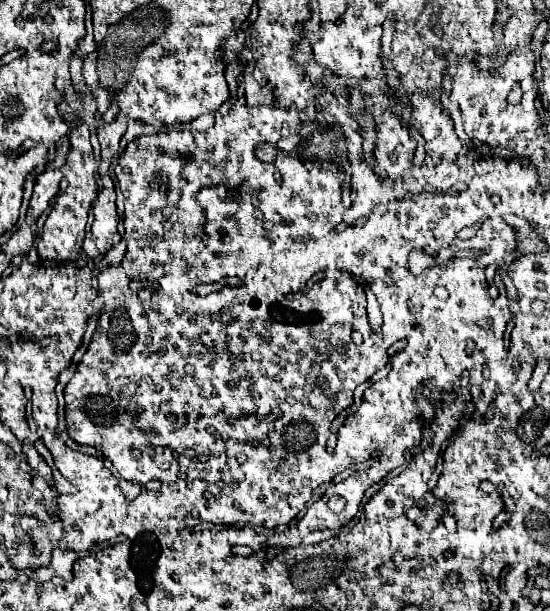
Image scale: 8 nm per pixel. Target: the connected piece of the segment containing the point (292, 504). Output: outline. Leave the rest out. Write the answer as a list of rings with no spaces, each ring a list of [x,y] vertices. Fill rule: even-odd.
[[[292,36],[292,39],[272,39],[272,45],[261,45],[261,44],[258,44],[255,42],[249,42],[249,44],[247,44],[246,47],[237,56],[239,62],[235,66],[235,70],[234,70],[235,75],[237,77],[237,82],[243,82],[243,79],[239,78],[242,76],[243,69],[249,65],[253,66],[254,67],[254,78],[256,80],[258,80],[259,83],[261,83],[262,85],[269,84],[271,86],[271,92],[275,98],[275,103],[276,103],[275,109],[270,109],[269,107],[265,107],[265,105],[261,105],[261,107],[247,107],[247,105],[245,105],[246,101],[245,101],[245,95],[244,95],[244,83],[238,83],[237,101],[233,104],[233,107],[231,107],[231,109],[229,109],[229,113],[227,113],[227,115],[219,115],[219,113],[217,113],[217,121],[215,121],[215,125],[213,125],[213,127],[211,127],[211,129],[208,129],[207,131],[203,131],[203,132],[172,131],[172,132],[168,132],[168,133],[157,133],[154,135],[141,135],[141,137],[137,137],[137,139],[133,139],[133,141],[131,141],[131,143],[129,143],[129,145],[127,145],[127,147],[125,147],[125,153],[123,153],[123,155],[121,155],[121,159],[119,159],[119,165],[117,165],[117,169],[115,169],[115,175],[117,175],[117,181],[119,181],[119,187],[121,187],[121,191],[123,191],[123,195],[125,195],[125,217],[123,217],[123,225],[125,228],[125,233],[123,234],[121,240],[125,240],[125,243],[127,243],[127,251],[125,251],[125,255],[123,255],[123,259],[121,259],[121,261],[119,261],[119,263],[115,263],[115,265],[107,265],[107,267],[105,267],[105,271],[101,271],[98,269],[94,270],[94,268],[93,268],[94,265],[98,264],[101,261],[101,259],[106,254],[106,252],[108,252],[112,248],[111,245],[113,244],[113,243],[111,243],[110,240],[105,240],[105,244],[107,244],[107,246],[102,247],[102,249],[101,249],[101,247],[97,246],[97,244],[99,244],[99,243],[97,243],[97,242],[99,242],[99,240],[96,240],[96,238],[95,238],[94,241],[95,241],[96,247],[98,249],[98,256],[95,258],[89,259],[88,266],[84,266],[85,269],[77,269],[77,267],[67,267],[67,265],[61,265],[62,261],[77,261],[77,259],[79,259],[79,257],[81,257],[81,253],[51,253],[51,245],[42,245],[42,235],[41,235],[40,236],[41,239],[38,239],[36,241],[36,249],[37,249],[37,253],[39,253],[39,257],[41,257],[41,259],[57,259],[57,261],[59,261],[59,263],[57,263],[58,265],[55,265],[53,267],[44,267],[43,265],[40,265],[40,264],[33,265],[33,264],[30,264],[26,260],[26,258],[23,257],[22,260],[24,260],[24,261],[20,264],[20,266],[15,268],[13,270],[12,274],[8,278],[5,279],[5,280],[7,280],[7,283],[5,283],[5,291],[3,291],[3,295],[1,295],[1,301],[15,301],[15,305],[19,305],[19,307],[15,307],[15,309],[17,309],[17,311],[15,311],[15,315],[17,315],[17,317],[15,317],[15,321],[11,321],[11,323],[9,323],[9,329],[11,329],[11,331],[13,331],[13,333],[19,333],[19,335],[23,335],[23,337],[49,337],[49,335],[55,335],[55,329],[57,329],[57,327],[59,327],[59,329],[61,329],[61,327],[63,327],[63,325],[65,325],[65,323],[67,323],[67,325],[69,325],[69,323],[71,323],[71,325],[77,325],[77,317],[81,317],[81,315],[83,315],[83,297],[81,297],[81,305],[77,305],[77,293],[75,293],[75,301],[73,301],[73,305],[71,305],[71,303],[69,303],[69,295],[67,295],[67,293],[69,293],[69,289],[67,289],[67,287],[69,287],[69,281],[71,281],[71,279],[69,279],[69,275],[71,275],[71,277],[75,277],[75,275],[77,275],[77,277],[81,277],[81,275],[83,275],[83,277],[85,277],[85,281],[87,281],[87,275],[89,275],[89,269],[91,269],[91,274],[92,274],[91,286],[93,288],[95,286],[93,284],[93,278],[97,278],[97,289],[96,289],[97,297],[92,302],[92,306],[94,309],[94,314],[92,315],[92,317],[94,317],[95,320],[97,321],[97,326],[95,327],[95,333],[93,333],[93,339],[91,339],[91,343],[89,343],[89,347],[87,347],[87,351],[85,351],[85,355],[81,355],[81,359],[79,359],[79,361],[77,361],[77,363],[75,363],[75,365],[72,364],[70,367],[65,369],[65,367],[67,367],[67,361],[69,361],[69,355],[65,355],[65,353],[55,353],[55,351],[43,351],[43,349],[47,349],[47,347],[43,347],[43,345],[37,345],[37,343],[33,343],[33,341],[29,341],[29,339],[19,339],[19,341],[17,341],[17,343],[15,343],[15,345],[9,345],[9,347],[7,347],[7,349],[9,349],[9,351],[3,351],[3,353],[9,353],[9,357],[11,357],[11,359],[9,359],[9,361],[5,361],[5,365],[7,365],[7,375],[11,375],[11,377],[15,377],[15,379],[17,379],[17,381],[19,381],[19,383],[25,383],[25,385],[29,385],[29,387],[31,387],[31,389],[33,389],[33,397],[31,397],[31,403],[33,403],[33,417],[35,417],[35,419],[37,419],[37,435],[39,435],[39,439],[43,439],[43,441],[49,441],[49,435],[53,435],[53,433],[57,433],[57,437],[61,437],[60,432],[62,432],[66,429],[65,419],[67,419],[67,433],[69,433],[69,437],[71,437],[71,438],[68,438],[65,443],[68,447],[72,448],[73,450],[80,451],[85,454],[97,457],[97,458],[101,457],[101,459],[103,459],[103,461],[105,461],[106,459],[109,459],[109,461],[113,461],[113,465],[115,465],[115,469],[117,469],[117,471],[119,471],[119,473],[121,473],[121,477],[129,477],[129,481],[160,481],[160,482],[167,482],[167,483],[172,483],[172,482],[177,483],[177,485],[171,485],[171,487],[161,487],[161,485],[157,485],[157,487],[155,487],[155,489],[149,489],[149,487],[147,487],[147,489],[143,489],[143,493],[141,493],[141,495],[139,495],[139,499],[145,499],[145,497],[149,497],[149,499],[153,499],[153,501],[155,501],[155,507],[153,507],[153,517],[165,517],[165,513],[169,513],[169,509],[173,509],[173,513],[177,513],[177,511],[181,511],[181,515],[177,515],[177,517],[183,517],[183,525],[193,525],[193,523],[195,523],[195,525],[197,525],[197,523],[201,523],[201,521],[205,521],[205,523],[219,523],[219,525],[237,525],[237,523],[241,523],[241,525],[249,525],[249,527],[257,527],[257,529],[251,529],[251,531],[253,531],[253,537],[257,537],[257,539],[251,539],[251,545],[257,545],[257,547],[261,547],[261,549],[267,549],[267,547],[281,547],[281,545],[285,545],[285,543],[281,543],[281,541],[283,541],[283,539],[281,539],[281,535],[279,535],[279,531],[285,531],[285,529],[279,529],[279,527],[287,527],[287,525],[289,525],[289,523],[291,523],[291,521],[293,521],[293,519],[295,519],[295,517],[297,517],[297,515],[299,515],[299,513],[301,513],[301,511],[305,511],[305,509],[307,509],[306,508],[307,501],[309,501],[309,499],[311,499],[311,497],[313,497],[313,491],[315,491],[315,489],[317,489],[317,487],[319,487],[319,485],[323,485],[323,483],[329,483],[329,481],[331,481],[331,479],[333,479],[333,480],[332,480],[330,489],[328,489],[326,491],[326,493],[328,495],[339,495],[339,496],[343,497],[346,500],[347,507],[358,507],[358,510],[359,510],[359,506],[362,502],[363,495],[369,487],[371,487],[375,484],[378,484],[393,469],[395,469],[397,467],[401,467],[401,466],[405,465],[407,462],[411,461],[411,456],[408,455],[407,451],[410,448],[416,447],[417,445],[419,445],[421,443],[422,427],[423,427],[423,422],[425,421],[425,419],[422,416],[419,416],[419,415],[421,415],[421,411],[419,411],[417,408],[415,398],[404,398],[404,400],[399,400],[399,401],[395,402],[395,403],[398,403],[395,406],[393,406],[393,407],[395,407],[395,408],[393,408],[393,409],[395,409],[395,410],[393,410],[393,411],[395,411],[395,415],[393,415],[393,416],[390,415],[389,422],[387,422],[387,423],[394,423],[395,432],[389,432],[390,437],[385,437],[385,439],[383,439],[382,429],[380,428],[381,437],[379,437],[379,433],[378,433],[379,430],[375,430],[375,431],[377,431],[377,433],[376,433],[377,437],[375,436],[375,441],[377,441],[377,442],[374,442],[374,444],[372,444],[373,452],[369,459],[369,464],[368,465],[366,465],[366,463],[361,464],[361,469],[360,468],[349,468],[333,478],[333,465],[331,465],[331,463],[333,463],[333,459],[331,459],[331,455],[329,455],[329,453],[327,453],[327,450],[328,450],[328,452],[333,453],[335,451],[335,447],[337,445],[336,432],[337,432],[338,428],[337,429],[335,428],[335,417],[337,417],[337,415],[339,416],[339,413],[341,414],[341,411],[343,411],[343,409],[347,409],[347,407],[352,407],[354,410],[353,413],[355,413],[358,410],[358,408],[355,407],[353,404],[351,405],[351,403],[354,403],[354,400],[353,400],[354,392],[353,391],[355,391],[355,387],[357,387],[357,385],[359,385],[359,383],[363,383],[363,381],[365,381],[365,379],[368,379],[368,380],[371,379],[369,377],[371,377],[371,375],[373,375],[373,373],[375,373],[375,371],[379,371],[379,369],[385,369],[387,364],[389,364],[389,363],[391,364],[391,358],[397,352],[402,351],[401,345],[407,345],[407,341],[405,341],[405,340],[397,341],[392,346],[390,346],[390,348],[387,350],[387,347],[385,347],[385,343],[383,343],[383,339],[379,339],[379,333],[375,333],[375,331],[373,331],[373,329],[371,329],[371,327],[369,327],[369,321],[367,321],[367,311],[365,311],[365,305],[367,305],[367,301],[365,301],[365,289],[363,289],[363,285],[361,285],[361,283],[359,283],[359,281],[357,281],[357,279],[355,279],[355,277],[353,277],[353,273],[347,273],[347,271],[345,271],[345,269],[349,269],[349,265],[345,265],[345,263],[331,263],[331,261],[325,261],[325,259],[319,259],[319,257],[317,257],[317,255],[319,255],[319,253],[317,253],[317,247],[337,247],[337,245],[317,245],[317,239],[321,239],[321,233],[323,233],[323,237],[325,237],[325,235],[327,235],[327,237],[329,237],[329,235],[331,235],[331,237],[335,237],[335,225],[347,225],[347,221],[345,221],[345,211],[347,211],[347,209],[345,209],[345,207],[343,207],[343,201],[341,201],[341,174],[343,174],[341,166],[340,165],[326,165],[326,163],[328,163],[330,161],[330,156],[327,156],[325,161],[323,161],[322,163],[318,163],[318,159],[314,157],[312,159],[312,162],[316,166],[321,167],[321,166],[325,165],[325,167],[321,167],[321,169],[309,169],[309,167],[303,167],[303,161],[301,161],[301,159],[299,159],[299,157],[291,157],[291,155],[289,155],[288,152],[279,150],[278,157],[277,157],[277,159],[275,159],[275,163],[271,163],[271,165],[273,165],[273,167],[271,167],[271,169],[265,169],[265,165],[267,165],[267,163],[261,163],[261,161],[259,161],[259,159],[257,159],[257,157],[255,157],[255,155],[253,155],[253,149],[257,148],[257,146],[259,144],[261,144],[262,142],[276,144],[276,142],[278,142],[281,138],[286,137],[290,134],[290,129],[292,128],[292,126],[295,129],[301,129],[304,125],[306,125],[308,123],[308,118],[306,118],[307,113],[305,110],[306,104],[308,101],[308,92],[311,91],[312,87],[314,89],[314,88],[317,88],[317,86],[312,84],[308,75],[304,72],[304,70],[300,67],[300,65],[291,58],[291,54],[292,54],[293,47],[294,47],[292,44],[293,40],[294,40],[294,36]],[[265,113],[270,114],[270,121],[272,121],[272,124],[273,124],[273,125],[271,125],[271,131],[269,131],[269,123],[267,123],[267,127],[265,127]],[[203,187],[209,187],[209,189],[221,189],[221,201],[217,201],[217,209],[209,209],[209,205],[205,205],[205,201],[201,201],[201,197],[197,197],[197,193],[201,193],[201,189],[203,189]],[[237,201],[243,201],[243,203],[245,203],[245,209],[239,209],[239,207],[241,207],[241,205],[237,205]],[[283,271],[305,271],[305,273],[303,273],[303,275],[301,275],[301,279],[305,279],[305,281],[301,281],[301,283],[293,283],[293,281],[291,281],[291,283],[289,283],[289,281],[285,281],[285,279],[283,279]],[[321,273],[323,273],[323,275],[325,275],[325,279],[329,279],[329,287],[327,287],[327,289],[317,289],[317,287],[315,287],[315,285],[311,285],[311,289],[309,289],[309,291],[307,291],[307,285],[309,285],[309,279],[313,279],[313,277],[315,277],[315,275],[321,275]],[[207,499],[209,499],[209,501],[211,501],[211,503],[209,503],[209,505],[211,505],[211,507],[183,507],[183,509],[177,509],[177,505],[173,505],[173,501],[175,501],[175,503],[179,503],[179,505],[189,505],[189,503],[191,503],[191,501],[193,501],[193,503],[197,503],[197,505],[203,505],[203,503],[205,503],[205,505],[207,505]]]

